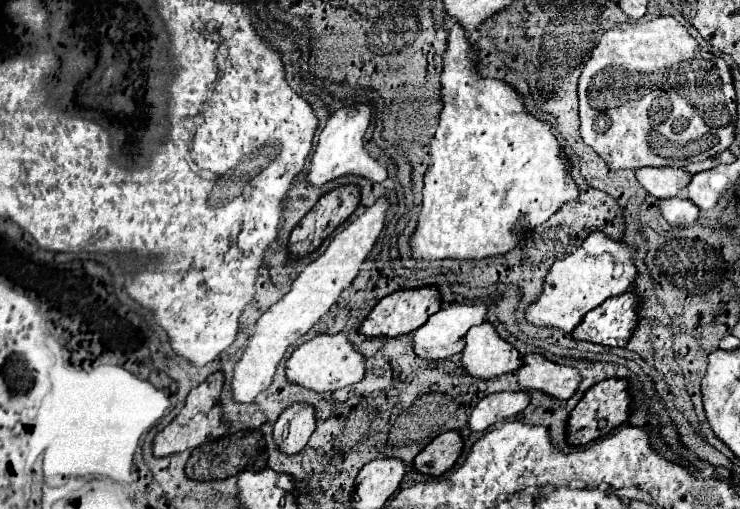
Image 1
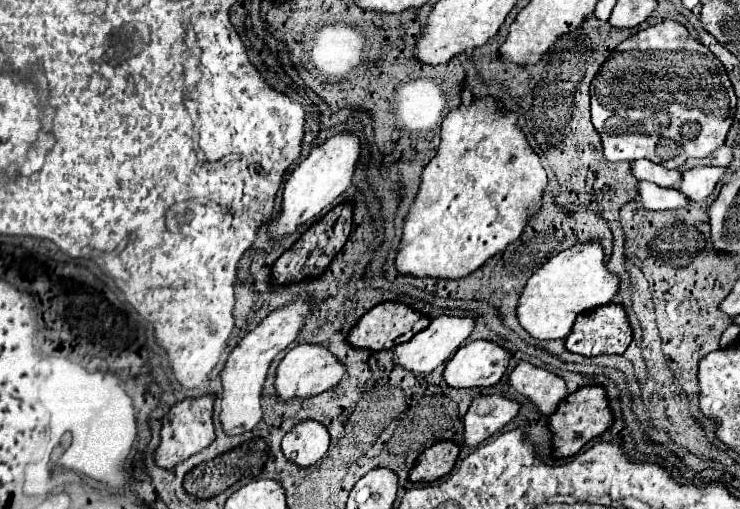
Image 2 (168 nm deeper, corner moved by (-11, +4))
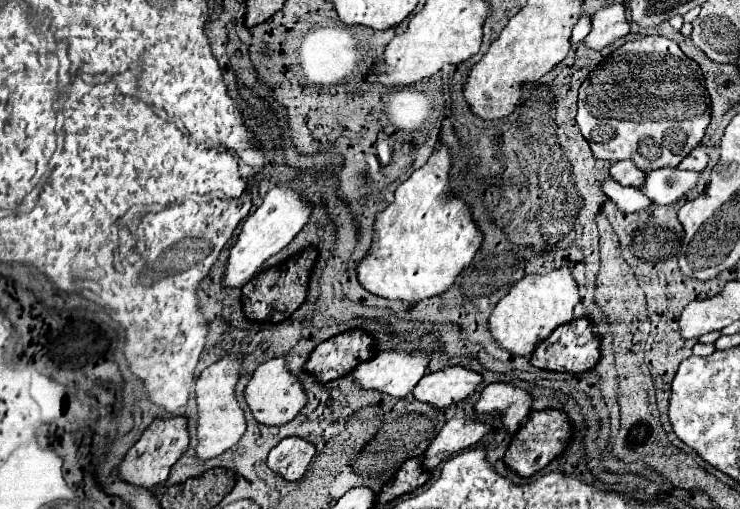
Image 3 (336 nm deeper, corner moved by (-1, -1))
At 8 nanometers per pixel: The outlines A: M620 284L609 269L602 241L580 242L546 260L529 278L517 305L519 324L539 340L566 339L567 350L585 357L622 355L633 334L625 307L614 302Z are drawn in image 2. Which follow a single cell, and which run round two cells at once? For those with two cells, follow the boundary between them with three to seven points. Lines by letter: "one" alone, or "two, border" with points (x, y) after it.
A: two, border (613, 301), (608, 301), (583, 311), (574, 320), (566, 338)

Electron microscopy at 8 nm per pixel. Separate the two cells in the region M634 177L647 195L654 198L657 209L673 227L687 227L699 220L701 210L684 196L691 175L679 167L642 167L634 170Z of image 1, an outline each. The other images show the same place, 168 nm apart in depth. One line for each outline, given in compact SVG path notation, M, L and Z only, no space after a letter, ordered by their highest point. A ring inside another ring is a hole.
M642 167L634 170L634 177L647 195L654 199L684 196L691 175L679 167Z
M676 195L668 199L654 199L657 209L673 227L687 227L699 220L701 210L687 197Z

